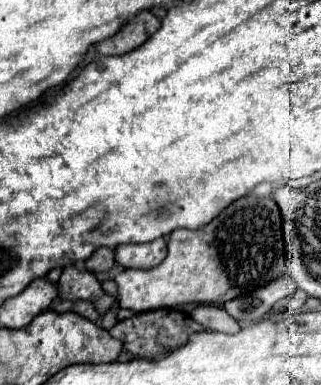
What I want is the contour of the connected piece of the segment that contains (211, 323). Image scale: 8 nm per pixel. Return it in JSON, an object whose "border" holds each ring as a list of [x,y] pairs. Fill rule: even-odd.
{"border":[[[198,306],[190,316],[198,324],[206,326],[206,330],[216,330],[226,334],[234,334],[240,330],[238,322],[232,316],[228,316],[224,308],[218,308],[218,306]]]}

